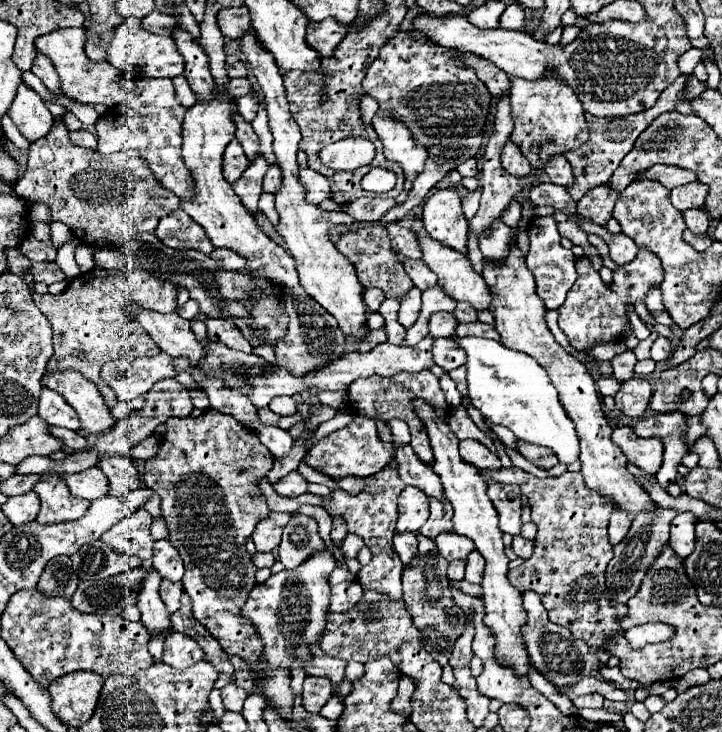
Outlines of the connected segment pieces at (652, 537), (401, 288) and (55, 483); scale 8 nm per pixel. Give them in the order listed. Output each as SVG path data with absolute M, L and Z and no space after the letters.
M656 507L656 513L640 513L640 515L636 515L636 519L632 521L632 527L630 527L628 535L624 537L624 541L620 541L614 547L614 557L610 559L608 569L606 569L608 593L612 595L614 601L626 603L630 597L636 595L636 591L642 585L642 579L644 579L646 571L652 567L656 557L666 549L670 521L676 515L678 513L674 509L662 509L662 507Z
M368 225L368 227L362 227L354 233L346 233L338 239L336 243L338 251L354 265L356 273L358 273L358 281L364 289L370 289L370 287L378 287L384 291L386 297L392 297L392 299L404 299L408 289L414 285L410 281L410 277L406 275L402 263L396 261L396 253L392 251L390 247L390 239L388 239L388 231L384 225Z
M56 475L40 479L40 483L34 485L34 491L40 495L42 501L36 521L44 525L80 519L90 507L90 501L72 497L66 481Z

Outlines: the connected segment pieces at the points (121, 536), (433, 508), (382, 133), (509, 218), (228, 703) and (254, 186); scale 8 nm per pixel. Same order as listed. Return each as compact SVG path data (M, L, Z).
M142 509L136 511L136 515L130 515L116 523L110 531L102 535L102 541L112 549L138 555L142 561L150 561L154 547L154 539L150 537L150 525L152 517L146 509Z
M430 499L430 517L422 525L420 533L434 541L440 533L452 531L452 521L450 519L452 519L452 507L448 505L448 501L436 503L436 499Z
M376 113L372 125L384 145L386 159L396 161L404 169L406 179L414 181L416 175L424 169L424 161L428 157L426 147L414 141L406 123L396 121L386 113Z
M514 199L514 203L510 203L508 209L504 211L502 221L508 223L508 227L511 227L512 231L514 231L518 227L518 223L520 223L520 217L522 217L522 205L520 205L520 201Z
M228 683L222 689L222 701L224 701L226 711L242 711L242 705L244 705L246 697L248 697L248 693L234 683Z
M260 155L260 159L256 159L256 163L250 163L250 167L244 171L244 175L232 183L234 193L240 197L242 205L256 217L258 215L258 199L262 195L262 179L264 173L268 169L268 163L264 161L264 157Z

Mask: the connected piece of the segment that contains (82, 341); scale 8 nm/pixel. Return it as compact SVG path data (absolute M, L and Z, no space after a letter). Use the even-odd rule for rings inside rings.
M92 269L82 275L84 277L72 279L68 289L60 295L32 293L34 303L48 317L54 331L54 355L50 357L46 371L48 373L56 369L80 371L84 377L96 383L98 391L102 393L106 401L106 407L114 409L118 403L118 397L102 381L100 377L102 365L106 361L122 359L126 355L154 357L160 353L154 339L144 331L144 327L140 327L140 323L132 315L132 307L138 305L138 307L162 314L172 313L177 309L177 291L170 281L160 281L154 275L148 275L144 271L120 273L112 269L110 271ZM142 287L152 287L152 291L150 289L146 291Z

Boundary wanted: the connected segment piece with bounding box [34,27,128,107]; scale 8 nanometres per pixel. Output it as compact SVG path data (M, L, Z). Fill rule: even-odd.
M82 27L56 29L52 33L36 37L34 45L40 53L44 53L52 61L56 73L60 75L64 95L68 95L80 103L90 103L90 105L102 103L106 107L112 107L112 105L118 105L124 101L128 87L122 81L122 73L116 71L116 67L112 67L106 61L104 63L92 63L86 57L86 53L84 53L84 29Z

